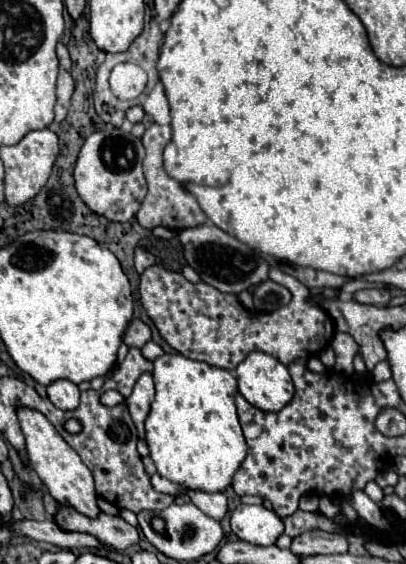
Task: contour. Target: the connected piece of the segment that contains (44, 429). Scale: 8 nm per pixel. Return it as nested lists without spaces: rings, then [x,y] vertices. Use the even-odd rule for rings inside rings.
[[[19,409],[17,415],[19,415],[21,429],[25,433],[31,467],[39,475],[43,485],[49,489],[49,493],[55,497],[55,501],[61,505],[73,505],[73,509],[77,509],[79,513],[85,513],[85,517],[97,517],[97,513],[101,513],[101,509],[97,505],[99,495],[95,491],[95,481],[93,481],[91,471],[79,459],[79,455],[63,441],[63,437],[57,433],[57,429],[39,411]]]

